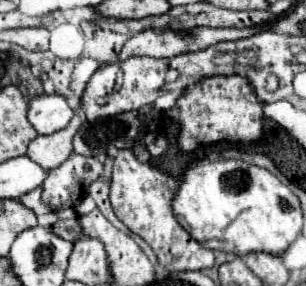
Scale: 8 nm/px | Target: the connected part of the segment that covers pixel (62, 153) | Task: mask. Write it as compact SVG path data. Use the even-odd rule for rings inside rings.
M80 112L74 114L74 118L70 120L70 124L50 136L38 136L30 142L26 156L32 158L34 162L38 162L42 168L50 170L60 166L72 152L72 138L76 136L76 132L80 130L80 126L84 124Z

